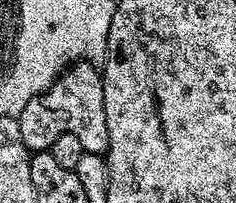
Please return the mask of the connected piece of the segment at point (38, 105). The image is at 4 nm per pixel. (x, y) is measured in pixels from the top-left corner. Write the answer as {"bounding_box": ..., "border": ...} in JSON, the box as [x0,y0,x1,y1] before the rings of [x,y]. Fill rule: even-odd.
{"bounding_box":[16,62,108,154],"border":[[[77,62],[65,69],[40,95],[36,95],[16,118],[20,139],[31,151],[46,151],[60,135],[71,133],[84,143],[87,153],[105,154],[108,119],[104,115],[104,83],[97,64]]]}

